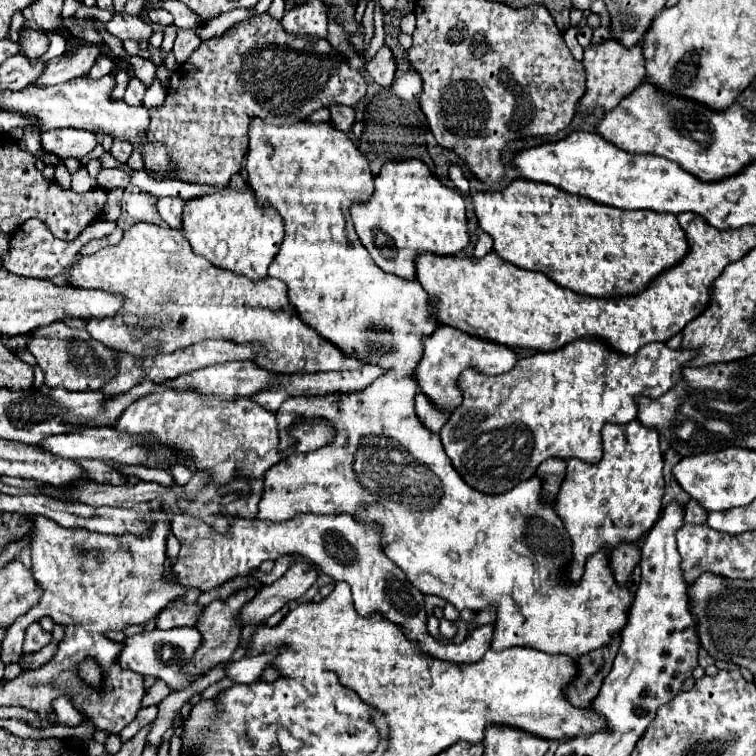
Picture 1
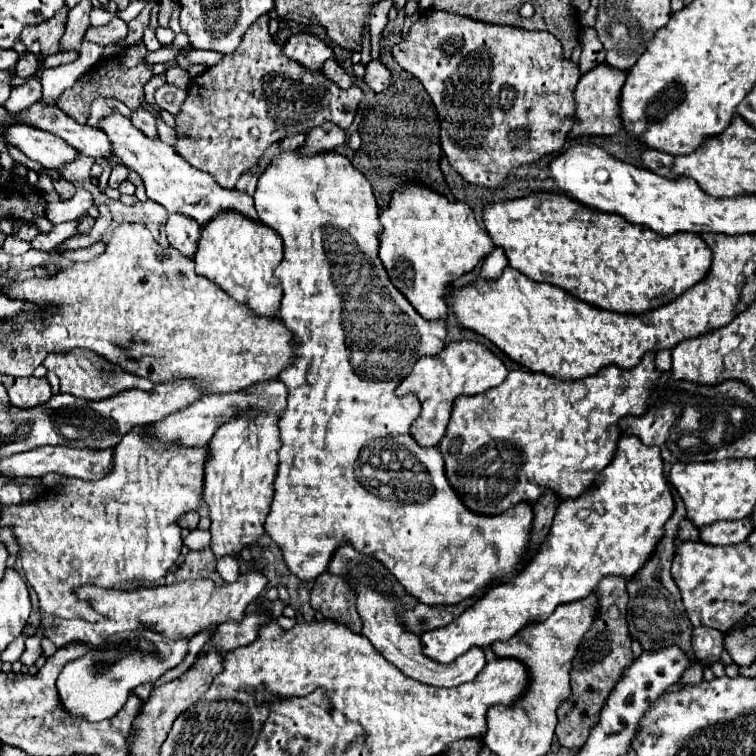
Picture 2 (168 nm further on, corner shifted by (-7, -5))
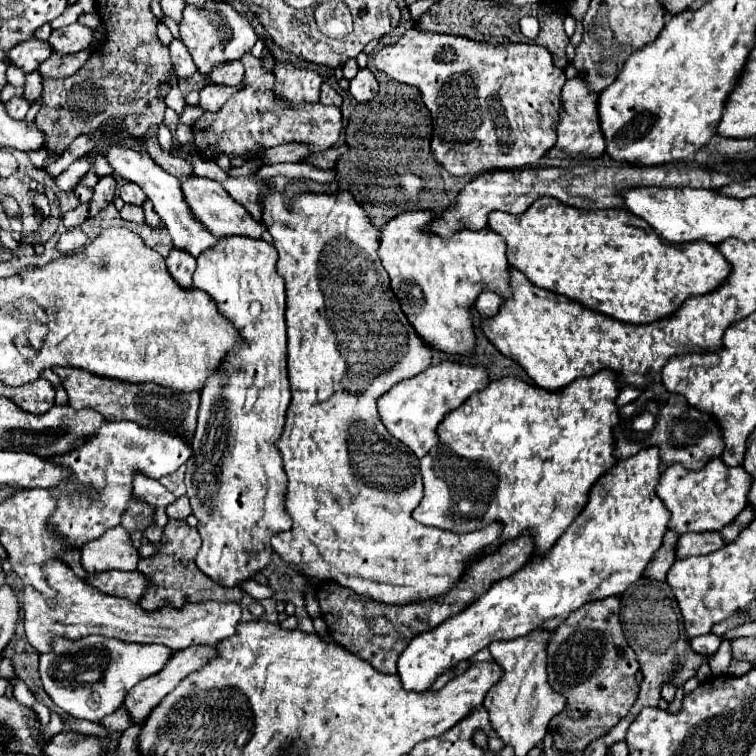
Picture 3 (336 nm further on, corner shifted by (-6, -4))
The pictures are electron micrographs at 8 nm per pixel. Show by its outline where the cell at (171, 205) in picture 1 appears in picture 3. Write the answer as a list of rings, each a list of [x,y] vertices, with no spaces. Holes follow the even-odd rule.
[[[172,250],[170,256],[166,258],[168,272],[176,280],[176,284],[184,290],[192,290],[192,274],[196,270],[196,258],[190,258],[190,254],[182,254],[178,250]]]

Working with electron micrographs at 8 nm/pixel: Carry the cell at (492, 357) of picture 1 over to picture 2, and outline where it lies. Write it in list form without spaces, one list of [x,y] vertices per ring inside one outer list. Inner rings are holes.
[[[453,341],[437,355],[423,355],[415,363],[413,371],[397,387],[397,395],[413,391],[421,401],[423,411],[415,427],[411,429],[411,433],[415,435],[415,441],[429,447],[437,445],[447,431],[447,421],[449,421],[451,405],[455,397],[475,395],[475,393],[483,393],[487,389],[499,387],[499,383],[505,381],[507,373],[509,371],[505,363],[493,351],[489,351],[485,345],[477,341]]]

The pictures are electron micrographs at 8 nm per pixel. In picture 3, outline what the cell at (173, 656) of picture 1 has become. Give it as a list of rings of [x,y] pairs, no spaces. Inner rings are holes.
[[[86,636],[78,640],[52,638],[52,650],[48,654],[40,654],[38,674],[44,692],[58,708],[74,718],[100,722],[104,716],[120,708],[124,696],[134,684],[158,674],[170,656],[172,650],[166,650],[164,646],[126,644],[106,636]]]

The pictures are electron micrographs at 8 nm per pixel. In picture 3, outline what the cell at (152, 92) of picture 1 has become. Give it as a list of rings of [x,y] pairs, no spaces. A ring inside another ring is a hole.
[[[180,124],[178,128],[176,128],[176,142],[180,144],[180,146],[190,146],[192,144],[192,128],[188,128],[188,126],[184,126],[184,124]]]

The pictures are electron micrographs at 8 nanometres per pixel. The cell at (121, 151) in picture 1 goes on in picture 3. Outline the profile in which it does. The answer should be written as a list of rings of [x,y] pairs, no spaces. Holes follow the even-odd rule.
[[[104,176],[98,180],[98,184],[94,186],[94,196],[90,200],[90,212],[88,218],[96,216],[104,206],[108,206],[114,200],[114,192],[116,192],[116,180],[112,176]]]

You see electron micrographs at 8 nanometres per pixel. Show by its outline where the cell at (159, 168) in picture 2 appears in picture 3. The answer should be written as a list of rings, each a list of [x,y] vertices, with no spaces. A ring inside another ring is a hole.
[[[182,178],[182,192],[186,194],[186,202],[190,210],[194,210],[194,218],[198,218],[216,238],[224,236],[248,236],[248,238],[260,238],[266,230],[266,224],[256,222],[242,204],[238,204],[218,182],[210,178]]]

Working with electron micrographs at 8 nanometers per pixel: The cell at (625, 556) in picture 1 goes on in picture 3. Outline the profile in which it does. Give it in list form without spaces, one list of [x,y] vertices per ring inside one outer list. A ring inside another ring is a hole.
[[[604,598],[602,602],[590,602],[590,606],[582,606],[582,610],[576,610],[576,614],[570,614],[558,630],[550,636],[546,654],[546,670],[548,670],[548,684],[566,698],[566,706],[560,714],[556,714],[548,726],[554,746],[562,752],[576,752],[586,750],[586,746],[602,738],[606,732],[610,732],[632,708],[632,704],[638,698],[638,682],[636,672],[640,670],[636,652],[628,646],[622,626],[620,626],[620,600],[618,598]]]

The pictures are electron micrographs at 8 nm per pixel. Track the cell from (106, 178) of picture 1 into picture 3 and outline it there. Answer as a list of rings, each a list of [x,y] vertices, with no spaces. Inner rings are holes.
[[[128,182],[128,184],[124,184],[124,186],[120,188],[120,198],[122,198],[126,204],[136,204],[136,206],[142,206],[142,204],[146,202],[146,194],[144,194],[138,186],[134,186],[132,182]]]

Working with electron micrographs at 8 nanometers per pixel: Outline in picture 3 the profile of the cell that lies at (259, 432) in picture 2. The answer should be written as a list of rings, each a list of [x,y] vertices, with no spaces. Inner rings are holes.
[[[222,238],[218,240],[218,246],[214,250],[206,250],[206,254],[198,256],[198,268],[194,272],[194,286],[198,290],[204,290],[218,306],[218,312],[224,314],[232,326],[238,330],[242,344],[234,346],[226,358],[222,360],[222,364],[218,366],[218,370],[214,374],[210,374],[210,378],[206,380],[204,388],[202,388],[202,402],[200,402],[200,410],[198,410],[198,426],[196,426],[196,434],[192,438],[192,456],[186,462],[188,470],[186,470],[186,496],[190,498],[190,506],[192,506],[192,514],[198,518],[198,534],[202,536],[202,548],[196,556],[196,566],[208,574],[208,578],[212,578],[214,582],[230,588],[230,586],[242,586],[242,582],[254,578],[256,574],[260,574],[272,560],[272,546],[270,546],[270,538],[292,530],[292,522],[290,516],[286,514],[284,506],[282,506],[282,494],[286,492],[286,474],[282,470],[282,458],[278,456],[278,448],[276,448],[276,440],[282,434],[284,428],[284,414],[286,408],[290,404],[290,388],[288,388],[288,370],[286,370],[286,322],[284,322],[284,278],[276,272],[276,260],[278,254],[274,250],[272,244],[264,242],[264,240],[252,240],[252,238]]]

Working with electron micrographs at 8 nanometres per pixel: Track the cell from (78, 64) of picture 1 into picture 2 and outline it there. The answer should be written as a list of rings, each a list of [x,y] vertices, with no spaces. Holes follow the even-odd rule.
[[[29,77],[23,85],[15,87],[15,91],[11,91],[11,97],[7,99],[5,107],[9,111],[21,111],[21,109],[27,109],[29,105],[33,105],[35,101],[39,101],[41,95],[43,95],[41,79],[39,77]]]

